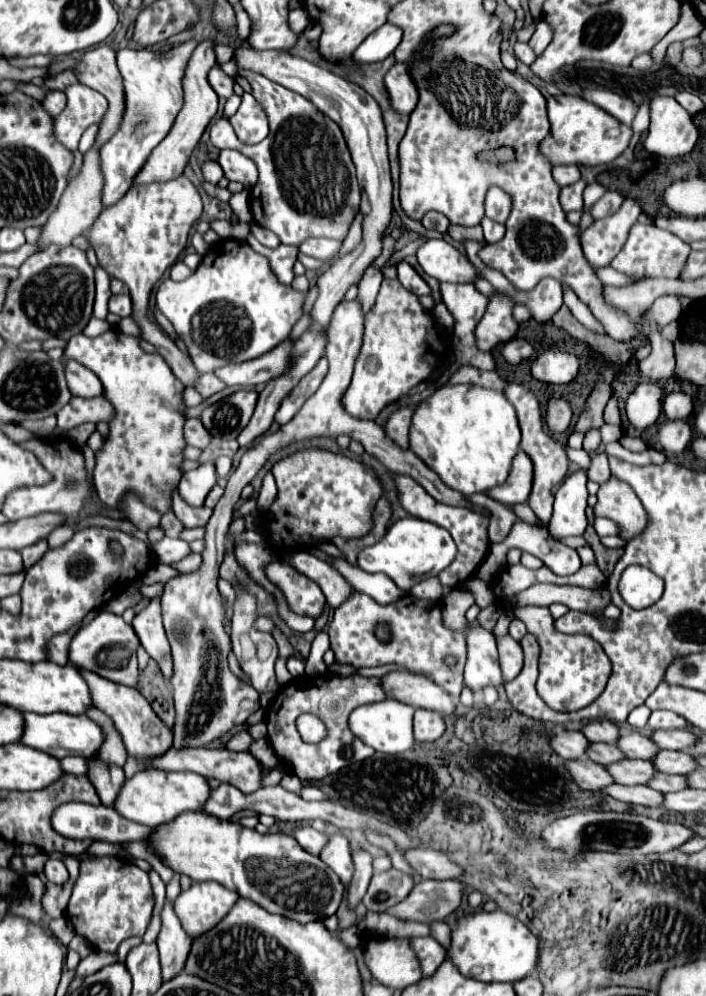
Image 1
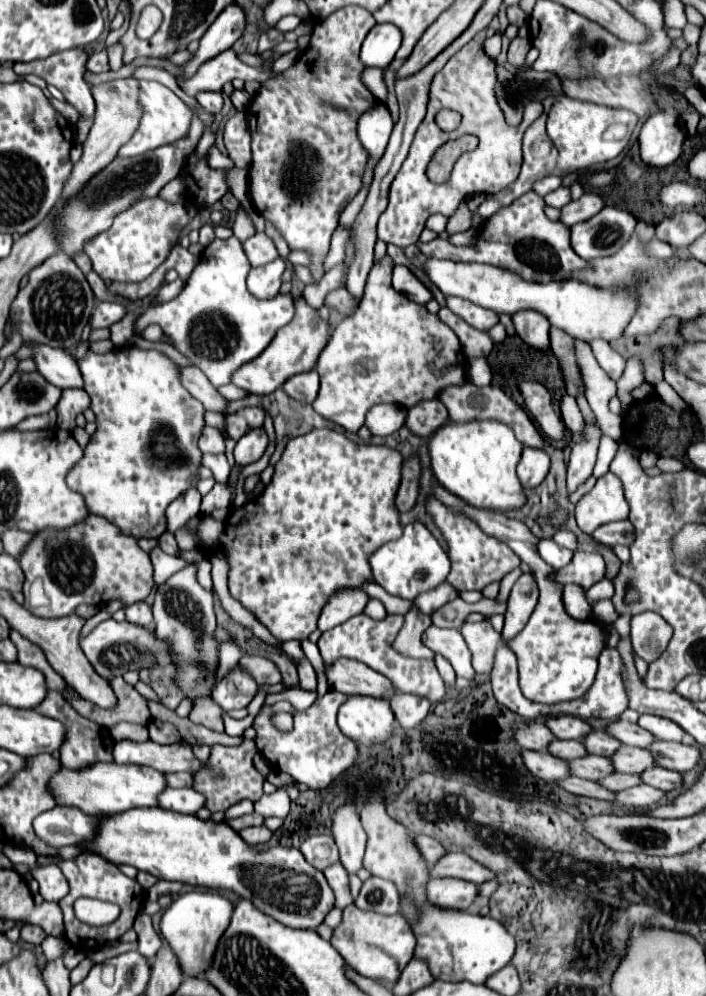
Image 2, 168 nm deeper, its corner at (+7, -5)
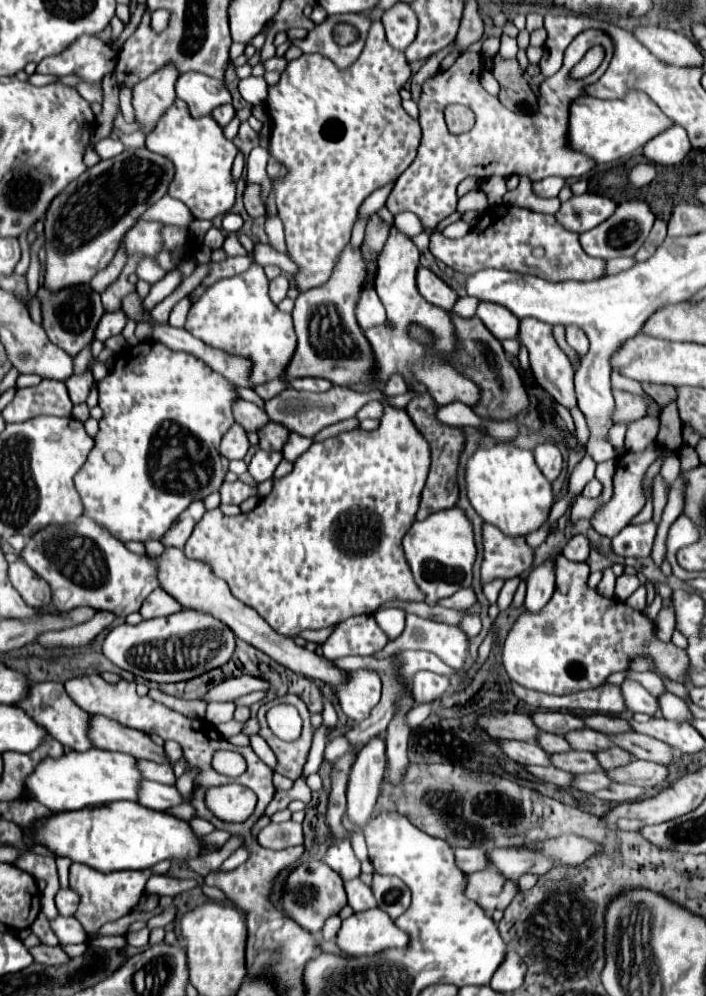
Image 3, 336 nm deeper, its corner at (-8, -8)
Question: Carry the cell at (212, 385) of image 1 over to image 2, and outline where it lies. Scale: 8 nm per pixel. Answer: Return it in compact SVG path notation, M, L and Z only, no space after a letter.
M234 384L222 386L222 388L218 388L218 390L220 390L220 394L224 394L224 398L228 398L228 400L240 400L240 398L246 398L246 396L248 396L246 390L242 390L242 388L234 386Z

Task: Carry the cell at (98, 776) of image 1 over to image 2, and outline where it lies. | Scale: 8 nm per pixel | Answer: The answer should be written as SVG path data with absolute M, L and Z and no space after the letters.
M48 690L46 698L34 710L64 724L66 736L64 736L64 742L60 746L60 762L66 768L84 768L92 762L110 762L112 760L112 742L114 740L112 740L110 732L106 728L102 728L100 724L76 714L76 710L72 710L72 706L68 706L68 702L56 690Z

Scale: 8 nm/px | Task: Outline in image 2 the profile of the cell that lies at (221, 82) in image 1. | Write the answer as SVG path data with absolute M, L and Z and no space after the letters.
M204 92L204 94L198 94L196 100L210 114L218 114L222 110L222 94L220 92Z

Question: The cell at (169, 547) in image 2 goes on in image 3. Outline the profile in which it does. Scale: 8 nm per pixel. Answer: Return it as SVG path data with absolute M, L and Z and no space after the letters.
M169 547L165 549L165 553L161 557L157 557L157 565L159 565L159 581L161 581L161 587L171 595L175 597L183 607L187 609L197 609L197 611L203 611L203 613L209 613L213 617L217 617L221 623L225 623L239 639L247 641L249 645L257 647L259 651L263 651L265 655L269 655L271 659L275 659L279 665L299 673L299 675L305 675L305 677L311 677L311 679L319 679L323 683L329 683L329 685L339 685L343 681L347 681L347 675L349 671L343 671L343 669L337 669L333 665L333 661L325 659L323 655L317 655L315 651L307 651L305 647L299 647L295 645L293 639L285 637L285 635L279 635L275 629L271 629L255 609L247 607L245 603L241 603L237 597L233 597L233 593L229 591L229 585L215 577L215 573L211 573L211 565L205 563L205 561L195 561L195 559L189 559L183 549L175 549L175 547Z

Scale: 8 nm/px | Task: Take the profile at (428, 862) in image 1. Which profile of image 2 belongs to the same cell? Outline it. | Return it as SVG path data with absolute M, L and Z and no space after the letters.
M446 854L438 864L430 866L430 876L432 878L444 878L444 876L454 876L462 878L474 884L482 884L486 880L494 880L496 874L482 866L480 862L472 860L468 854Z

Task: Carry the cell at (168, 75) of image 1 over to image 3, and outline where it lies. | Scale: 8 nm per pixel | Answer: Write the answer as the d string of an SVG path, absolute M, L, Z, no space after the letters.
M177 99L169 107L169 111L159 119L157 127L147 135L145 147L149 151L159 153L159 155L173 161L176 172L171 185L169 185L168 194L179 199L179 201L183 201L191 209L195 219L215 219L217 215L225 215L233 207L233 203L235 203L235 183L231 179L231 165L235 161L237 147L223 137L221 127L217 125L217 121L213 121L211 115L207 115L203 119L193 119L189 109L187 109L187 103Z

